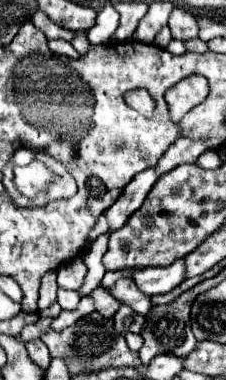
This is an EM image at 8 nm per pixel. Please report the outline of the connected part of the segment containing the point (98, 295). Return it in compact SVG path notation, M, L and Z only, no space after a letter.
M97 287L93 293L91 293L91 299L95 303L95 309L105 317L105 319L111 319L115 315L115 311L119 309L119 301L111 297L111 293L103 287Z

